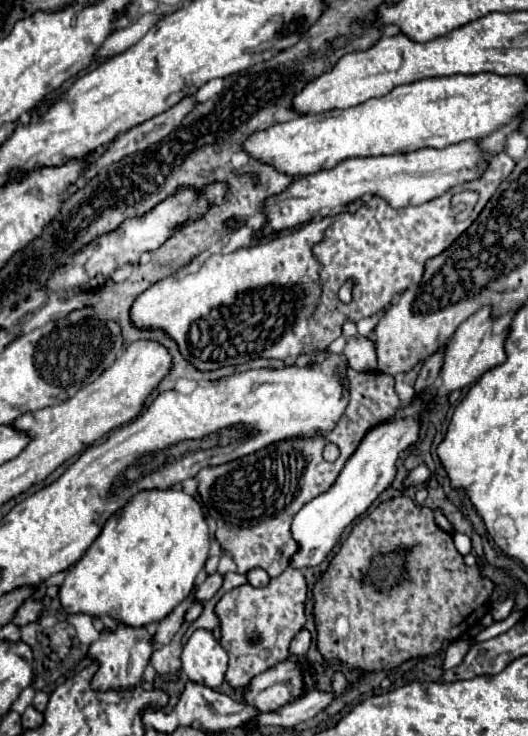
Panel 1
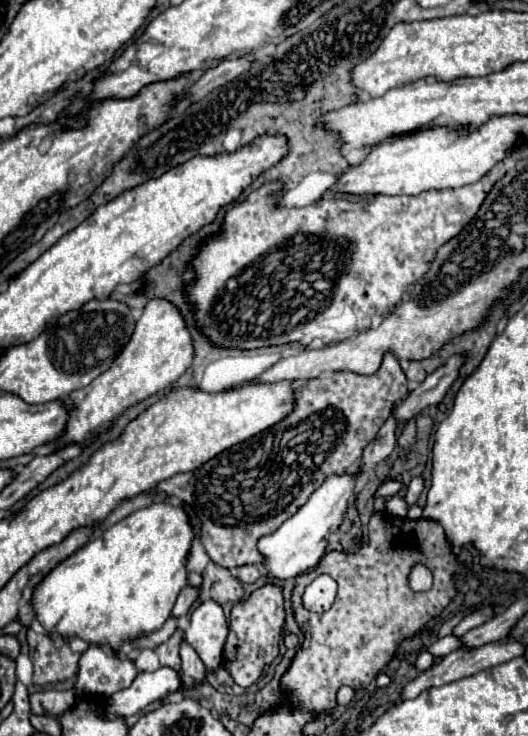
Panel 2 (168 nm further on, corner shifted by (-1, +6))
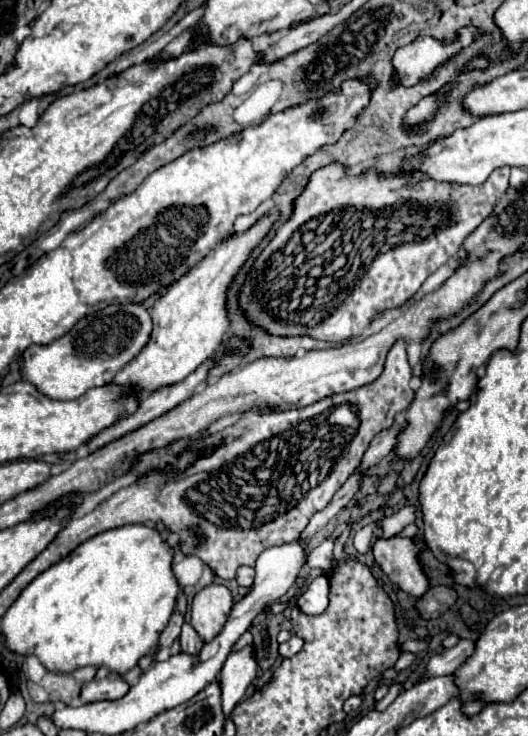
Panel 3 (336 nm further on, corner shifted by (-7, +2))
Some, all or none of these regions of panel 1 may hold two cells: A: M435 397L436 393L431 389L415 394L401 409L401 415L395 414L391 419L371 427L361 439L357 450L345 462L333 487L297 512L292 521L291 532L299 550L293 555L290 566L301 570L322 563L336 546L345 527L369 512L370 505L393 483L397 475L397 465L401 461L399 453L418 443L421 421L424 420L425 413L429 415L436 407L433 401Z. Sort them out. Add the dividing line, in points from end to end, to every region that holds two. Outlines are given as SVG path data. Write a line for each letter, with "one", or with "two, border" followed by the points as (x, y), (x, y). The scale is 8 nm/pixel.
A: one

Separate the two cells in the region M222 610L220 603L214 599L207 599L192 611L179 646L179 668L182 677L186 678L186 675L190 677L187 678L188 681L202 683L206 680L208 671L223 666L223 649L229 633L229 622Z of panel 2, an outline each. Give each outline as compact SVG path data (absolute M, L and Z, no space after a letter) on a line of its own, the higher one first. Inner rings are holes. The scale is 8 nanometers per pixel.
M207 599L192 611L184 640L194 648L206 670L223 666L223 649L229 633L229 622L220 603Z
M183 638L179 646L179 668L181 668L182 677L186 678L186 675L190 677L187 678L188 681L202 683L207 678L208 670L202 658Z

